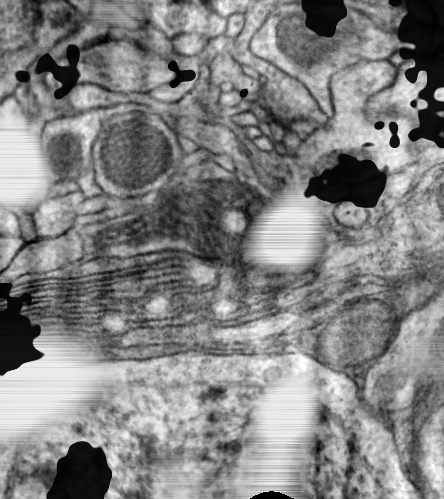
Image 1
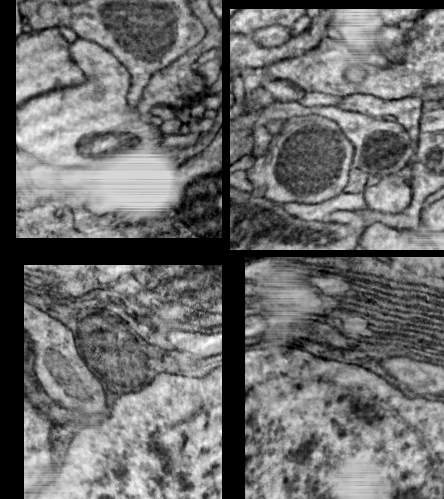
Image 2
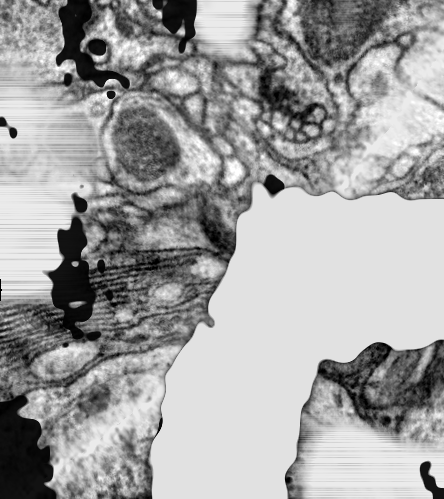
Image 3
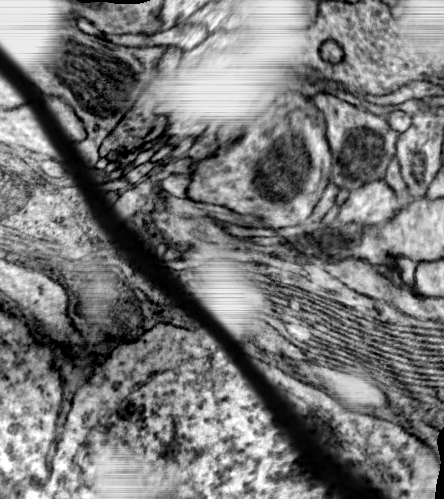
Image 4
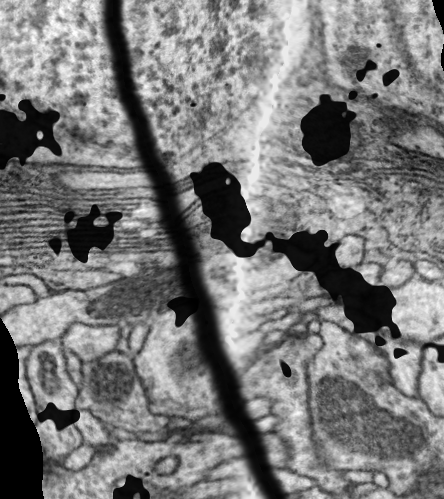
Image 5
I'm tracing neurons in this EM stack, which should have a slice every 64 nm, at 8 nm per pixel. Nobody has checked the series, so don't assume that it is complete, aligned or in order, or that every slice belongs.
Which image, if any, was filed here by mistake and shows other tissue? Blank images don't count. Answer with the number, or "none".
none

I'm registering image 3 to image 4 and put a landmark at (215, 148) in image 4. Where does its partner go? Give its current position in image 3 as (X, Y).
(205, 121)

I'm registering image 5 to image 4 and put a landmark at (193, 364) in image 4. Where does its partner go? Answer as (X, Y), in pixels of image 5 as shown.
(216, 129)

